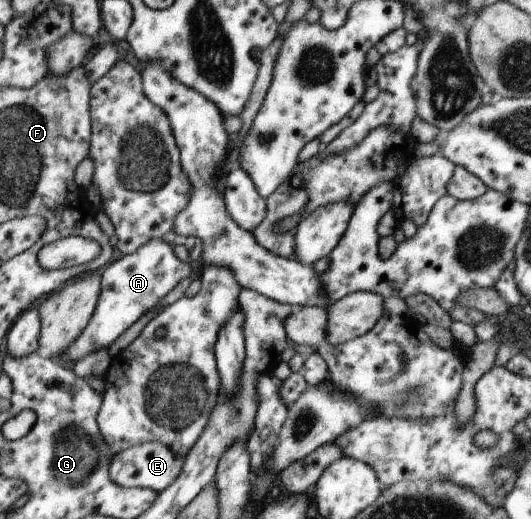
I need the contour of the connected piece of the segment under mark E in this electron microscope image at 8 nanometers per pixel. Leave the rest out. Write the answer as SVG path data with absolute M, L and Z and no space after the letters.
M159 441L141 443L115 454L109 465L109 473L113 481L121 484L121 487L151 488L162 492L180 478L186 459L185 455L177 455L177 451L173 451L173 447L169 447L168 444Z

